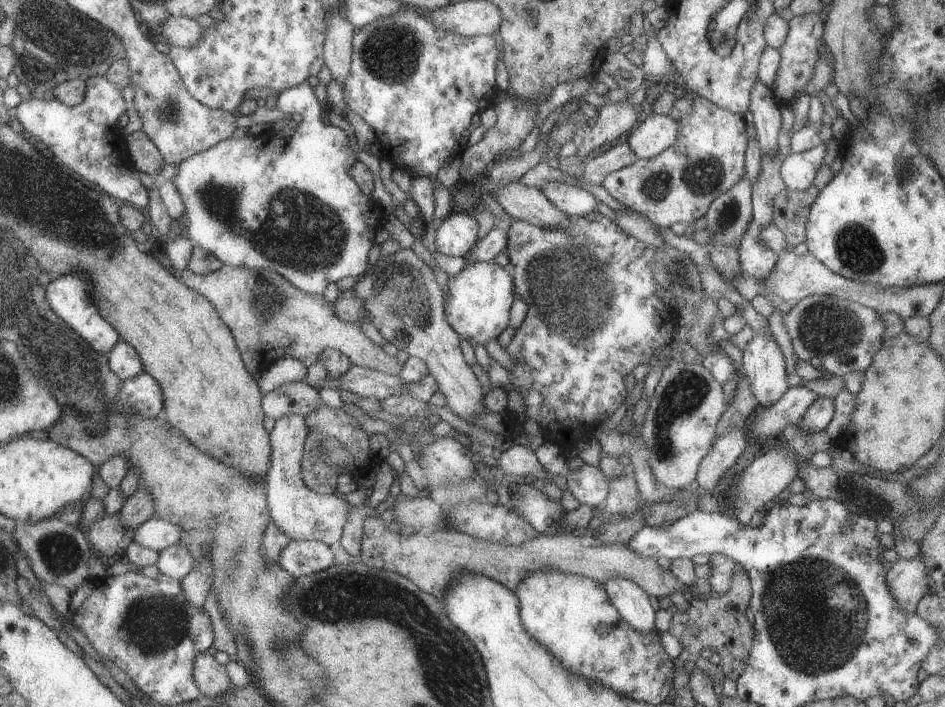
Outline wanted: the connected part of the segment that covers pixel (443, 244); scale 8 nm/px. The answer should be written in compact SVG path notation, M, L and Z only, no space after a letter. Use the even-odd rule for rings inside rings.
M452 209L436 229L436 246L446 256L466 257L479 241L479 222L470 211Z

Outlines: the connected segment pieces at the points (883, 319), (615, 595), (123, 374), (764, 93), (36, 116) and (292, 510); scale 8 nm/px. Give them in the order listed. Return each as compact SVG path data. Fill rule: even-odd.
M832 295L799 299L784 317L797 358L808 362L818 358L824 370L842 377L848 373L864 373L883 341L897 337L905 330L904 319L895 312L882 315L860 303Z
M614 577L605 582L605 589L610 602L628 625L643 633L656 630L656 610L650 603L649 594L639 584L624 577Z
M122 338L106 355L111 371L118 375L122 381L138 376L138 373L144 371L138 352L135 351L135 348L130 343L127 343Z
M759 78L753 84L749 111L752 112L757 139L762 153L780 157L778 134L782 126L780 104L776 103L771 90Z
M104 75L90 77L85 80L85 95L80 104L73 107L66 106L58 99L46 101L38 96L23 100L13 110L13 115L22 124L27 136L33 136L41 140L48 147L49 154L52 152L56 162L60 166L70 168L72 172L80 174L86 182L95 184L98 190L110 195L119 202L128 203L146 210L149 203L149 192L142 186L138 178L138 170L130 162L126 150L126 134L119 125L118 119L126 112L129 106L130 96L112 84Z
M284 415L276 420L269 432L272 454L271 467L266 480L267 508L274 525L294 540L318 541L329 547L343 535L349 515L349 506L334 493L321 495L308 488L301 475L301 462L308 436L306 419L300 415Z

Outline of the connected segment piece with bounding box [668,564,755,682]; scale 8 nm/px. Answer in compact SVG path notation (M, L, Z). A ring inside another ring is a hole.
M739 564L737 571L732 575L728 592L721 595L712 594L706 599L688 598L690 604L688 612L681 612L674 606L668 609L668 612L673 613L669 632L680 640L685 652L688 650L693 658L706 648L717 652L721 656L720 664L724 675L736 682L748 666L750 649L754 644L755 632L746 614L752 593L749 574Z

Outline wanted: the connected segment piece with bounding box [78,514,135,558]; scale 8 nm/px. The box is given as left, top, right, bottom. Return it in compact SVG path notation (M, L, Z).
M106 515L102 520L94 524L87 524L80 521L80 528L88 526L88 540L95 546L103 556L120 556L124 554L130 543L133 541L135 529L126 529L120 520L120 515Z

